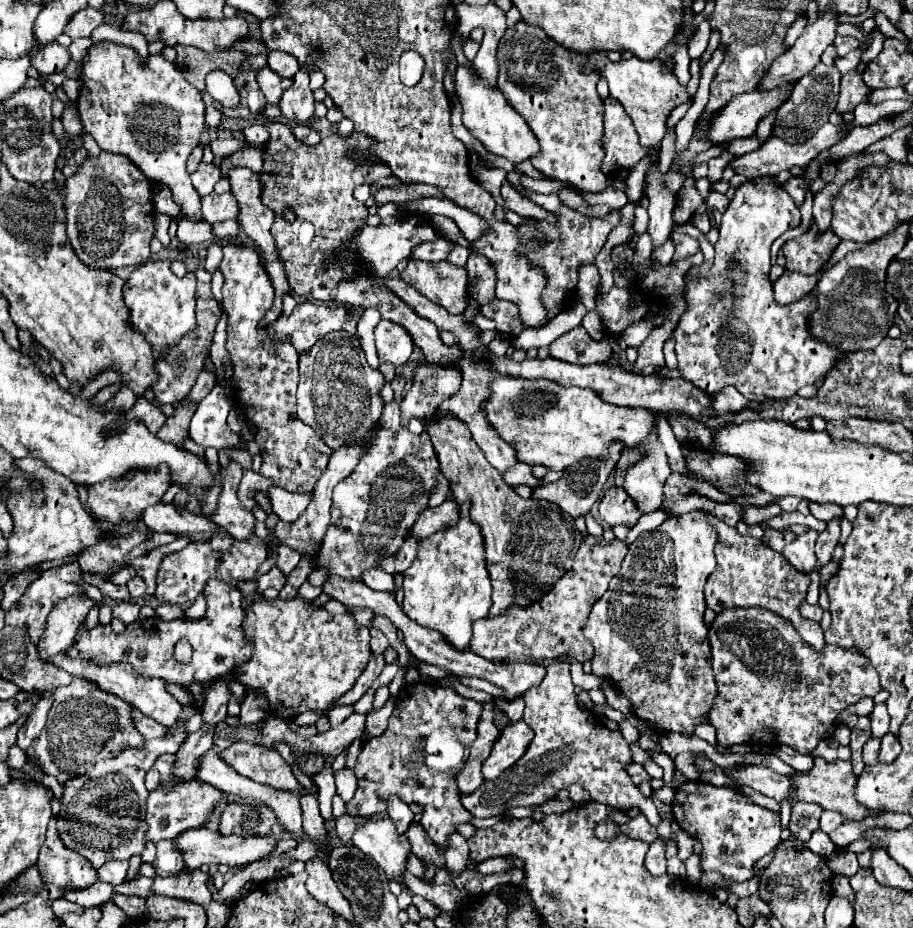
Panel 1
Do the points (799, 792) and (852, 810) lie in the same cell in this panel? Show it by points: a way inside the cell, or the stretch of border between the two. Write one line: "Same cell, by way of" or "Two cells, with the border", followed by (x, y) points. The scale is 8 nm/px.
Same cell, by way of (826, 801)

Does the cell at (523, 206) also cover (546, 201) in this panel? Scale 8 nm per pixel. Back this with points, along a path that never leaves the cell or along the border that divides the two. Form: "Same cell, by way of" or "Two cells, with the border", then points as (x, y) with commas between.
Two cells, with the border (517, 187), (518, 192), (521, 192), (523, 197), (527, 197), (527, 199), (534, 201), (537, 205), (544, 207), (547, 211), (554, 214)

